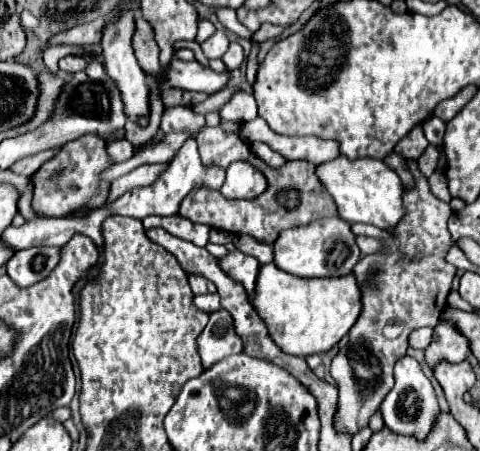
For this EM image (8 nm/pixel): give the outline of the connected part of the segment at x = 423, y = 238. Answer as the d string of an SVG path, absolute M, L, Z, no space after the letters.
M415 159L407 161L407 169L415 185L403 191L405 219L397 227L389 227L387 239L379 239L381 251L361 257L357 267L353 267L363 309L357 323L349 329L347 347L341 347L331 361L331 377L339 385L335 427L349 435L367 425L369 417L393 389L393 365L407 353L409 333L419 327L437 325L447 307L447 295L457 271L445 261L451 247L447 219L453 211L431 193L427 177L423 177Z

